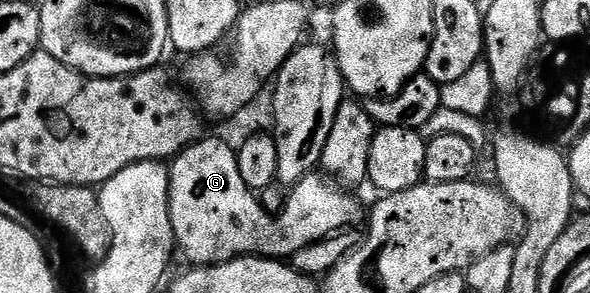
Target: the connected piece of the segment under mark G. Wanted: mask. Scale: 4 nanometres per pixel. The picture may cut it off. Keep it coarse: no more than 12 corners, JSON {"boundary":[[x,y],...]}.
{"boundary":[[226,141],[173,158],[171,223],[191,262],[290,259],[353,226],[358,201],[309,172],[273,217]]}

